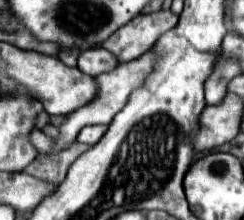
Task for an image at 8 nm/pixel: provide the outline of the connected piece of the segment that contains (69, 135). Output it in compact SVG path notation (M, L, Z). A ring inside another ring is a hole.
M146 52L142 54L142 58L136 58L134 62L126 62L126 64L120 64L118 68L114 68L112 72L106 72L106 74L100 74L96 80L98 80L98 96L86 104L84 108L78 108L76 112L68 114L64 124L60 126L60 138L56 140L56 148L54 152L60 152L64 148L68 148L72 142L76 142L76 136L78 132L86 126L86 124L110 124L112 118L126 106L130 94L134 92L134 88L142 86L142 82L148 78L150 70L154 68L154 54Z

